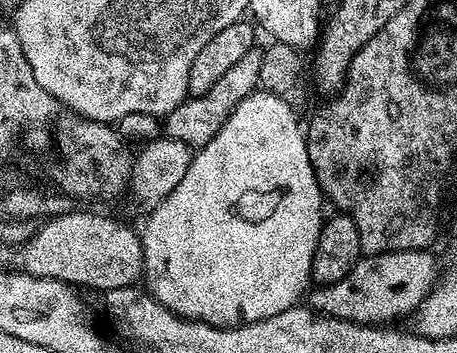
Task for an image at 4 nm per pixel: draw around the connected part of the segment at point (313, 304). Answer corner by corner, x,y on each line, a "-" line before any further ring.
412,249
362,256
354,263
351,272
339,279
339,283
314,288
307,297
308,308
340,321
374,327
396,322
393,321
396,317
408,318
421,306
423,299
427,299
439,280
437,261
431,254

